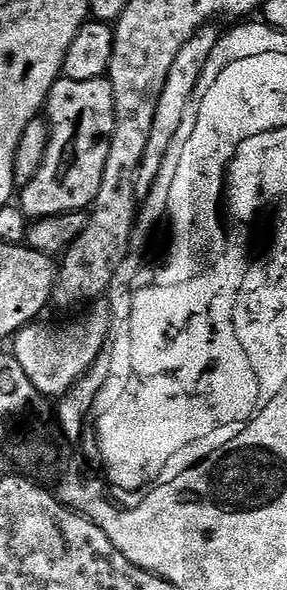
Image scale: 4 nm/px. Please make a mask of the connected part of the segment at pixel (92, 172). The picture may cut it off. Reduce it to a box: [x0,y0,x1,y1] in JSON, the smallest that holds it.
[19,77,115,220]

